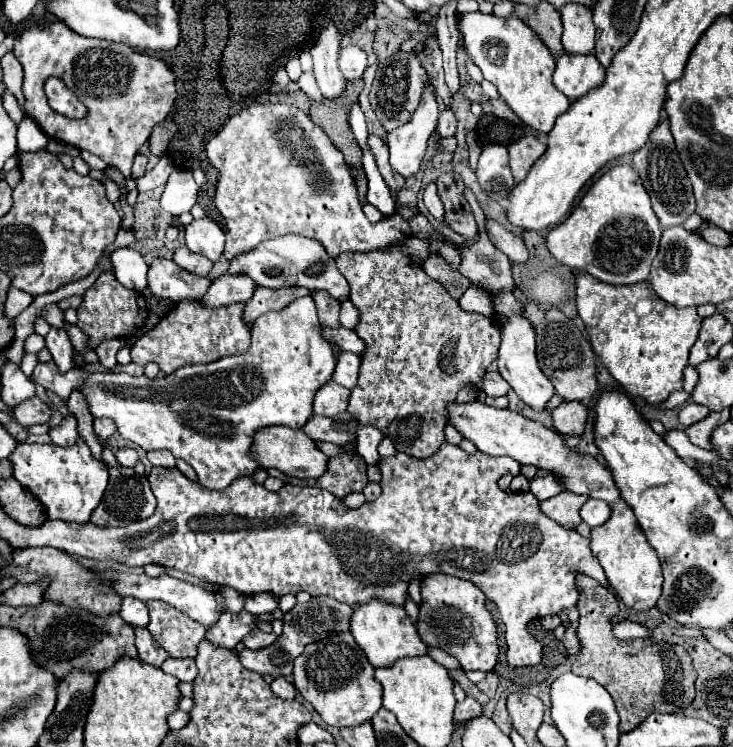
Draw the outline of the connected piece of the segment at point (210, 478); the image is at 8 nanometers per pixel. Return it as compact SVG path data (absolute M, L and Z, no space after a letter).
M304 296L284 310L268 312L256 318L252 324L252 346L246 354L240 356L226 356L222 360L200 366L190 364L186 368L180 368L180 372L154 380L146 376L136 378L124 372L88 372L84 368L70 368L66 374L60 374L54 362L38 362L32 380L46 390L52 390L62 402L68 402L74 390L82 392L92 418L112 418L118 426L118 432L146 452L170 450L176 458L186 460L194 468L200 486L210 490L222 490L234 478L250 476L258 468L256 462L250 462L252 458L248 454L250 434L264 426L302 428L312 416L312 400L316 390L332 378L334 368L336 360L330 344L322 336L314 300L312 296Z

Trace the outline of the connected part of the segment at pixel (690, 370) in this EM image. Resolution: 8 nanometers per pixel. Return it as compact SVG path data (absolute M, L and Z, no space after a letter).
M688 366L684 370L684 390L692 392L692 388L696 386L696 382L698 382L698 368L696 366Z

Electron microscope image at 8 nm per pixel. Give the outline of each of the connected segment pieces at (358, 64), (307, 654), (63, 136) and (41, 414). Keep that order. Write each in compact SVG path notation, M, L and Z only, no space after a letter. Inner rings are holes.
M358 46L342 48L340 58L338 58L338 68L346 80L362 78L364 70L366 70L366 52L360 50Z
M336 634L322 642L308 644L294 660L294 686L328 726L350 728L368 722L382 706L382 686L374 678L374 668L354 642L352 634Z
M60 20L48 26L26 28L16 38L14 54L24 68L24 114L36 120L52 140L100 156L106 166L120 170L124 178L134 180L138 186L138 178L132 176L132 160L138 148L150 138L152 128L166 118L176 100L172 70L160 58L134 52L126 44L82 38ZM50 76L62 78L66 86L74 90L88 108L88 118L70 120L48 106L44 82Z
M32 396L32 398L24 400L12 412L14 412L14 418L18 420L18 424L22 424L22 426L46 424L50 420L50 416L52 416L50 408L38 396Z

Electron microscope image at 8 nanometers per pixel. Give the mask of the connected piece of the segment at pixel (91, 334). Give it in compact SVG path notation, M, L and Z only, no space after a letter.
M102 272L94 286L86 290L86 294L82 296L82 304L78 308L78 328L88 336L88 346L86 350L96 350L98 344L102 344L104 340L110 338L130 338L132 334L136 334L144 322L148 318L148 308L146 308L146 300L140 292L128 290L126 286L118 284L118 280L114 278L112 272Z

